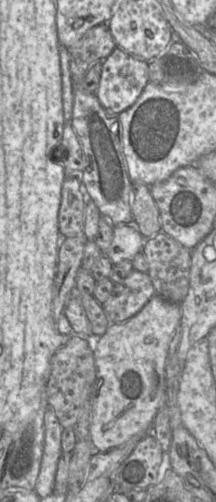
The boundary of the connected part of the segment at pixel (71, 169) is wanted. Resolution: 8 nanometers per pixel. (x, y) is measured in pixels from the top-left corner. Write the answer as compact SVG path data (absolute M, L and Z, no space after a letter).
M71 121L65 124L61 142L54 151L53 160L61 165L68 175L79 175L88 165L88 159L72 128Z

